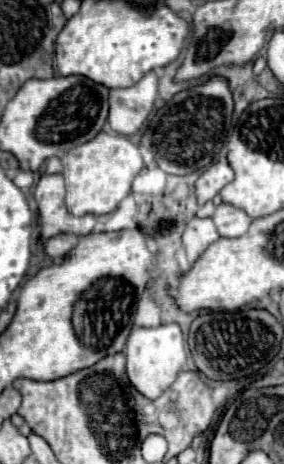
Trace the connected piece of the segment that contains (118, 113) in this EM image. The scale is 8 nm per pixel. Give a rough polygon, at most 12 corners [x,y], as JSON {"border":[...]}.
{"border":[[158,76],[110,90],[110,130],[138,132],[154,108]]}

